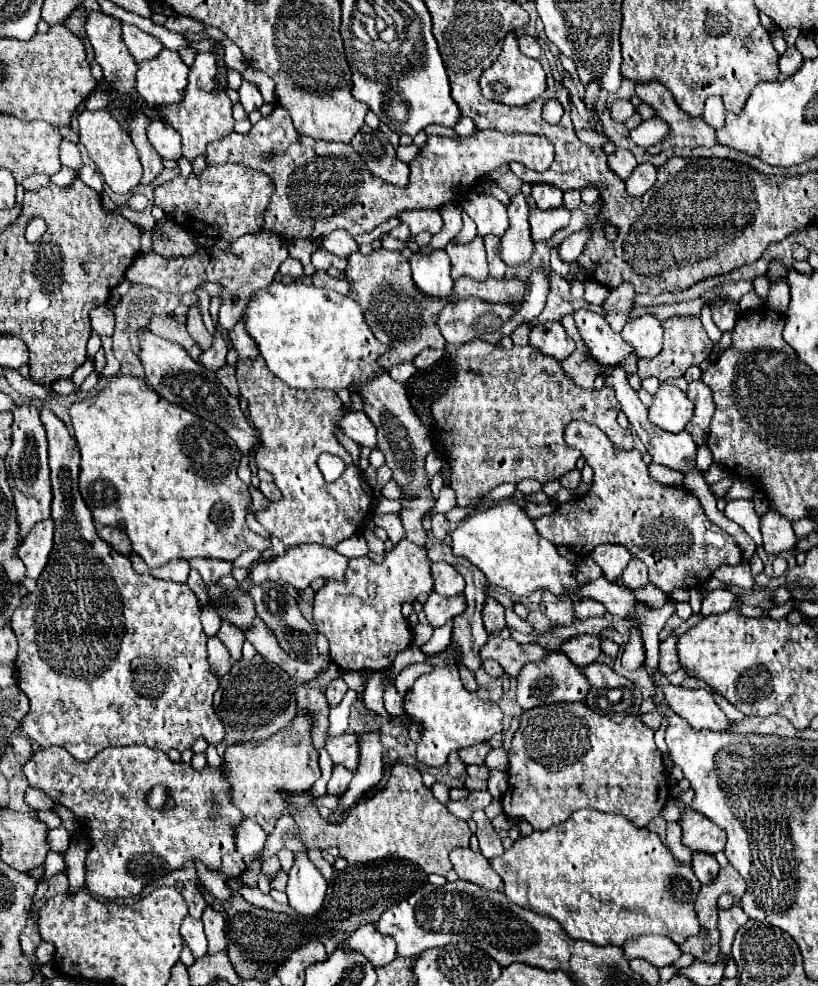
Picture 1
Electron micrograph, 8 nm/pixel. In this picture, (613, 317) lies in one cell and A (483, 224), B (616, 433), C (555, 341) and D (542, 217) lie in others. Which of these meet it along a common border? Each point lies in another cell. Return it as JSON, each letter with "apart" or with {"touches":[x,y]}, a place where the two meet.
{"A":"apart","B":"apart","C":"apart","D":"apart"}

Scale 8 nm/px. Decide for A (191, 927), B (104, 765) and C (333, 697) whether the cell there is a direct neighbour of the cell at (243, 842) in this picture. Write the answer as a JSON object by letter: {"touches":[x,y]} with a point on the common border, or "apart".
{"A":"apart","B":{"touches":[235,834]},"C":"apart"}

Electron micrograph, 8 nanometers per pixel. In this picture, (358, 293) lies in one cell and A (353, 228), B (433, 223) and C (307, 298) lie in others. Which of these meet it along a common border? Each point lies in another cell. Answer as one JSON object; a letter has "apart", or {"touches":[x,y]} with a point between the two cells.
{"A":"apart","B":"apart","C":{"touches":[372,331]}}

